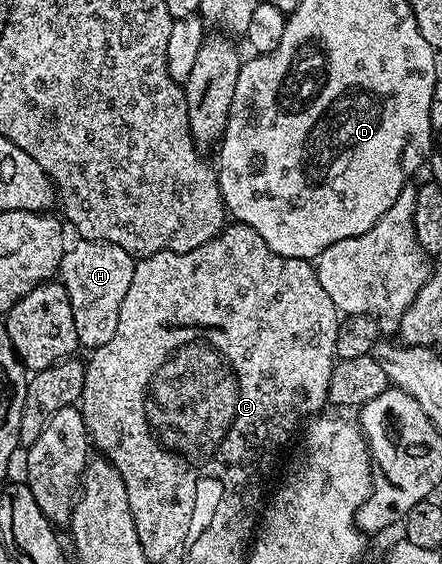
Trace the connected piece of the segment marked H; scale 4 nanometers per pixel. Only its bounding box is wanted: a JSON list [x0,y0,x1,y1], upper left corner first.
[59,239,135,351]

